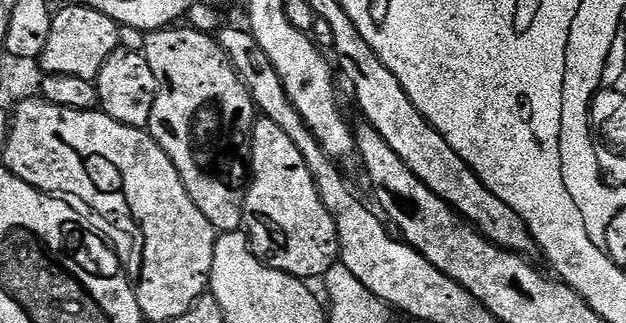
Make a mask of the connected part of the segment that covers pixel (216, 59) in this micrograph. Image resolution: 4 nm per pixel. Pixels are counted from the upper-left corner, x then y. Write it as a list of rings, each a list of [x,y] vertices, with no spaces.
[[[180,28],[151,31],[144,40],[142,52],[156,77],[156,99],[146,129],[162,152],[170,156],[190,200],[198,204],[198,212],[202,212],[218,232],[240,230],[244,225],[244,201],[250,181],[252,127],[258,111],[251,92],[236,75],[219,41],[211,33],[176,29]]]

